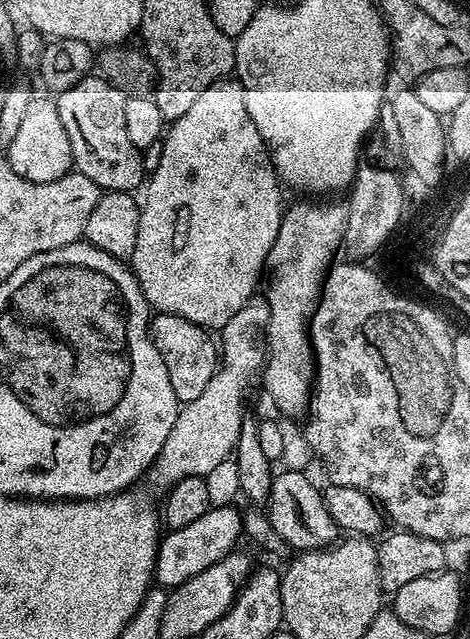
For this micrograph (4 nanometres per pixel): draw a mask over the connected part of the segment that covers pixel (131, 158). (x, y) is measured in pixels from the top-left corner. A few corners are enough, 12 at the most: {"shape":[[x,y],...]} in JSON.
{"shape":[[99,76],[55,95],[72,165],[101,191],[136,192],[144,155],[126,95]]}

